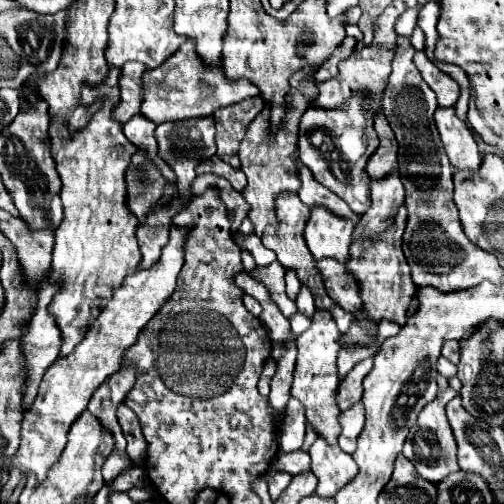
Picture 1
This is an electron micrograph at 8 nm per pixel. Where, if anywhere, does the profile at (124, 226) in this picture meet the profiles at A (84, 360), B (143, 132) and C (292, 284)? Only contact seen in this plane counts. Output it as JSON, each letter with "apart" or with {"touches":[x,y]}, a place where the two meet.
{"A":{"touches":[78,342]},"B":{"touches":[124,133]},"C":"apart"}

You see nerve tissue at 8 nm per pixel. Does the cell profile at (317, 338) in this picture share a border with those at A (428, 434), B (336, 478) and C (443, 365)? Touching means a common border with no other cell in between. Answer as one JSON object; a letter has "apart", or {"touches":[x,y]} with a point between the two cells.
{"A":"apart","B":{"touches":[327,441]},"C":"apart"}

